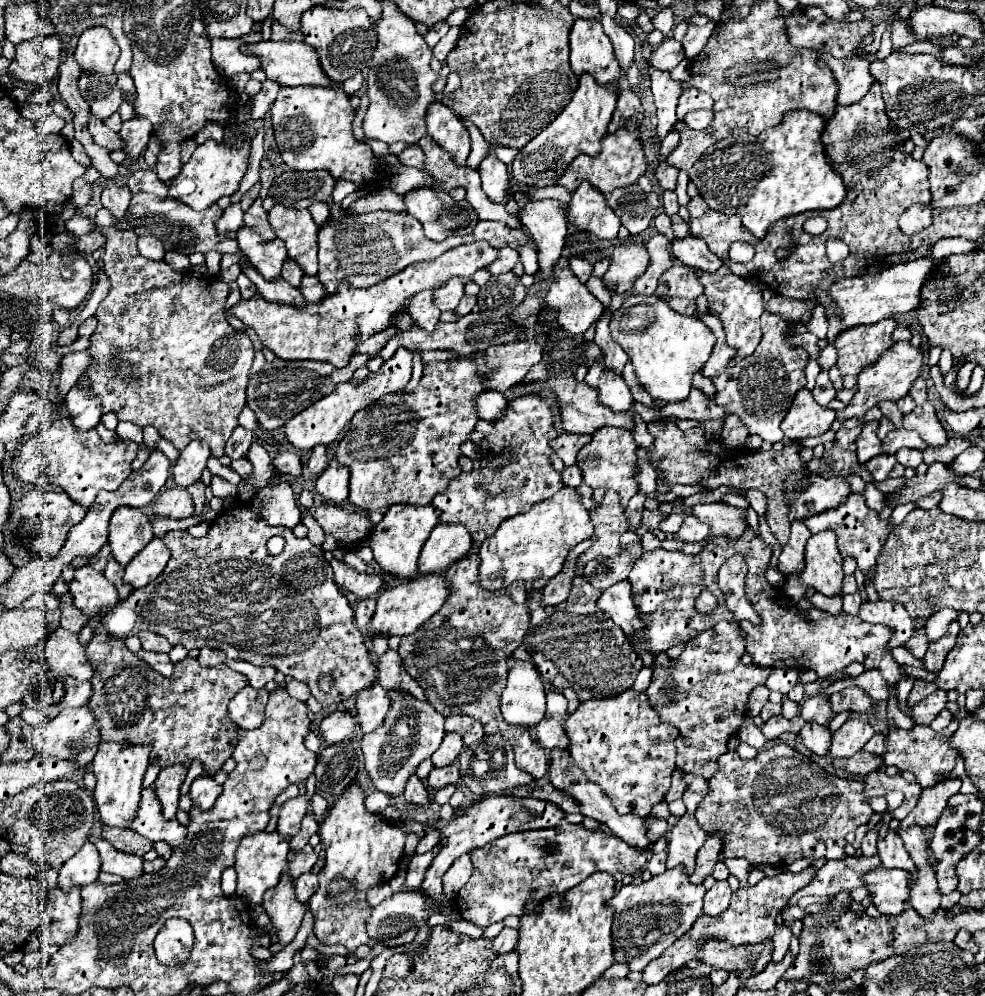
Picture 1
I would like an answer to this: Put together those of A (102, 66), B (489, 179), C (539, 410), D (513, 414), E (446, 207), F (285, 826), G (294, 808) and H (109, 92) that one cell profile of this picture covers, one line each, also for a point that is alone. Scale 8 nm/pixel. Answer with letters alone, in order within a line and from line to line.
A
B
C D
E
F G
H

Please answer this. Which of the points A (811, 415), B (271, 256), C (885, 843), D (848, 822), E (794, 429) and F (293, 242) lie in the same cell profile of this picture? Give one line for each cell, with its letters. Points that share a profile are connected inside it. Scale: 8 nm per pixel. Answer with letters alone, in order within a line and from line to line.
A E
B
C
D
F

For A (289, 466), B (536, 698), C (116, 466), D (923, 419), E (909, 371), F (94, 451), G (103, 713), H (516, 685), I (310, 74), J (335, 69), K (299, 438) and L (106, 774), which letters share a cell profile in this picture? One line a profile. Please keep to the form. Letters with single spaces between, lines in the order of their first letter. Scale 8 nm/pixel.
A
B H
C F
D
E
G
I
J
K
L

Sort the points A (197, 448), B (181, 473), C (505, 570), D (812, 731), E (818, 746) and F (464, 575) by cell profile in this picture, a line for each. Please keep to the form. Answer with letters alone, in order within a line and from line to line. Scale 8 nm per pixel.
A B
C
D E
F

